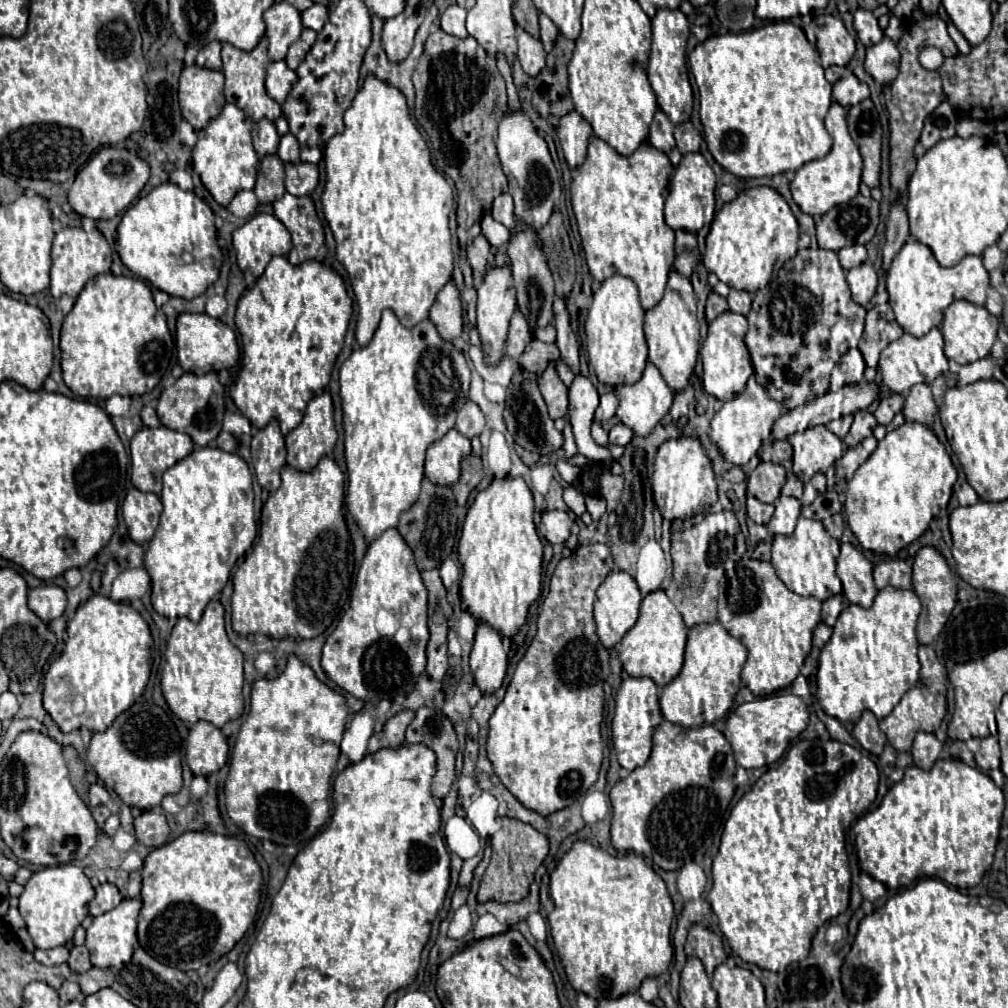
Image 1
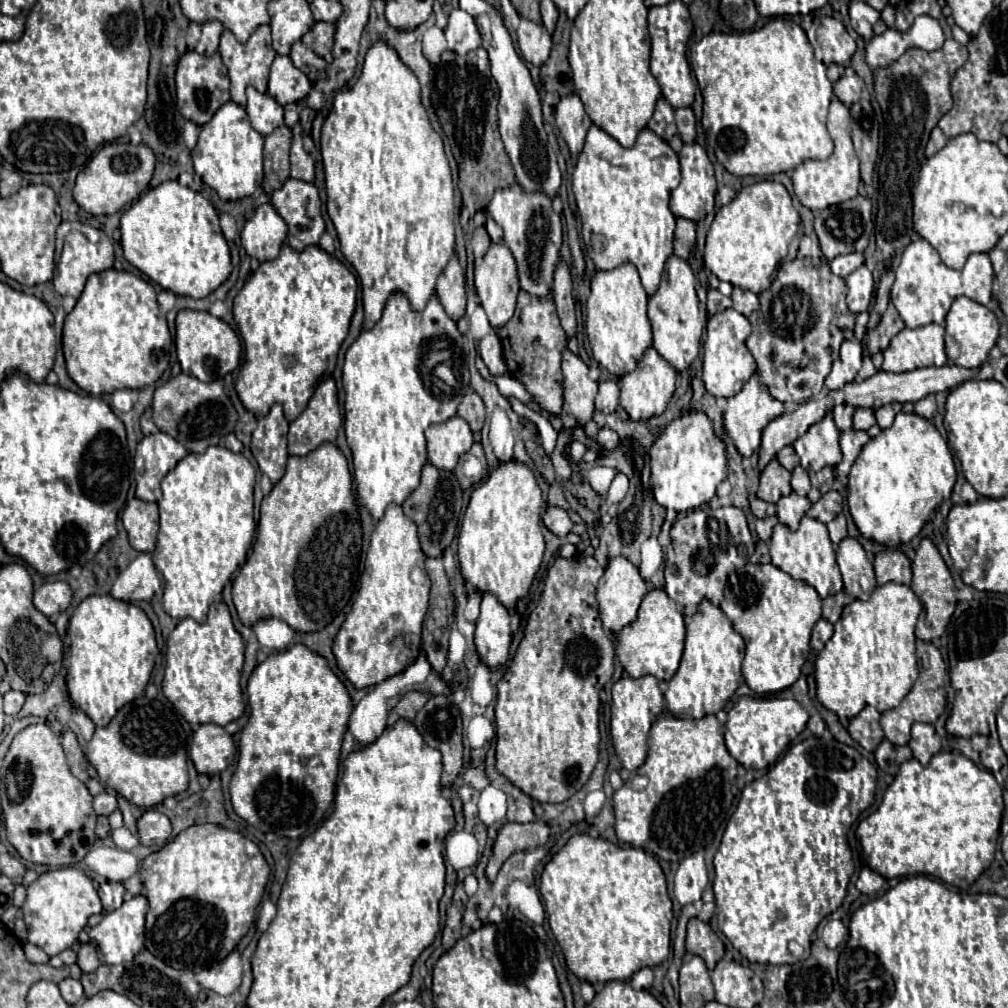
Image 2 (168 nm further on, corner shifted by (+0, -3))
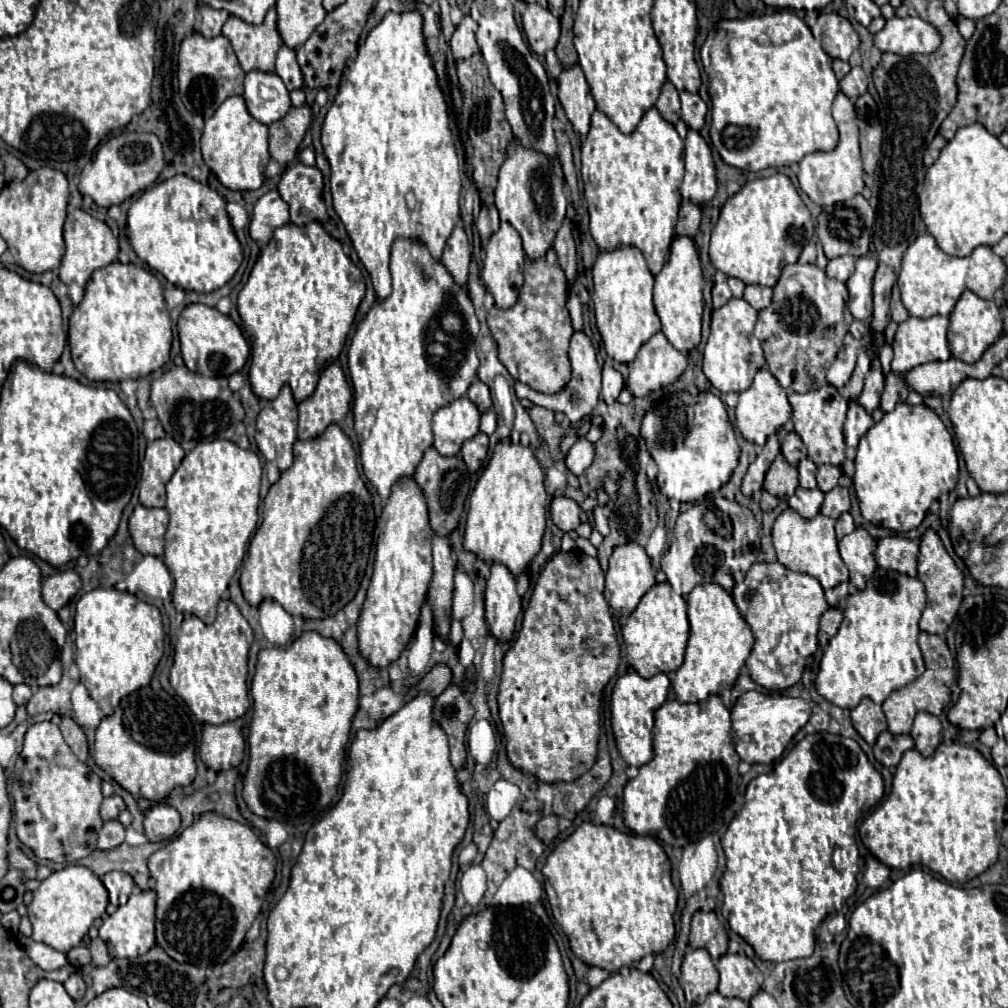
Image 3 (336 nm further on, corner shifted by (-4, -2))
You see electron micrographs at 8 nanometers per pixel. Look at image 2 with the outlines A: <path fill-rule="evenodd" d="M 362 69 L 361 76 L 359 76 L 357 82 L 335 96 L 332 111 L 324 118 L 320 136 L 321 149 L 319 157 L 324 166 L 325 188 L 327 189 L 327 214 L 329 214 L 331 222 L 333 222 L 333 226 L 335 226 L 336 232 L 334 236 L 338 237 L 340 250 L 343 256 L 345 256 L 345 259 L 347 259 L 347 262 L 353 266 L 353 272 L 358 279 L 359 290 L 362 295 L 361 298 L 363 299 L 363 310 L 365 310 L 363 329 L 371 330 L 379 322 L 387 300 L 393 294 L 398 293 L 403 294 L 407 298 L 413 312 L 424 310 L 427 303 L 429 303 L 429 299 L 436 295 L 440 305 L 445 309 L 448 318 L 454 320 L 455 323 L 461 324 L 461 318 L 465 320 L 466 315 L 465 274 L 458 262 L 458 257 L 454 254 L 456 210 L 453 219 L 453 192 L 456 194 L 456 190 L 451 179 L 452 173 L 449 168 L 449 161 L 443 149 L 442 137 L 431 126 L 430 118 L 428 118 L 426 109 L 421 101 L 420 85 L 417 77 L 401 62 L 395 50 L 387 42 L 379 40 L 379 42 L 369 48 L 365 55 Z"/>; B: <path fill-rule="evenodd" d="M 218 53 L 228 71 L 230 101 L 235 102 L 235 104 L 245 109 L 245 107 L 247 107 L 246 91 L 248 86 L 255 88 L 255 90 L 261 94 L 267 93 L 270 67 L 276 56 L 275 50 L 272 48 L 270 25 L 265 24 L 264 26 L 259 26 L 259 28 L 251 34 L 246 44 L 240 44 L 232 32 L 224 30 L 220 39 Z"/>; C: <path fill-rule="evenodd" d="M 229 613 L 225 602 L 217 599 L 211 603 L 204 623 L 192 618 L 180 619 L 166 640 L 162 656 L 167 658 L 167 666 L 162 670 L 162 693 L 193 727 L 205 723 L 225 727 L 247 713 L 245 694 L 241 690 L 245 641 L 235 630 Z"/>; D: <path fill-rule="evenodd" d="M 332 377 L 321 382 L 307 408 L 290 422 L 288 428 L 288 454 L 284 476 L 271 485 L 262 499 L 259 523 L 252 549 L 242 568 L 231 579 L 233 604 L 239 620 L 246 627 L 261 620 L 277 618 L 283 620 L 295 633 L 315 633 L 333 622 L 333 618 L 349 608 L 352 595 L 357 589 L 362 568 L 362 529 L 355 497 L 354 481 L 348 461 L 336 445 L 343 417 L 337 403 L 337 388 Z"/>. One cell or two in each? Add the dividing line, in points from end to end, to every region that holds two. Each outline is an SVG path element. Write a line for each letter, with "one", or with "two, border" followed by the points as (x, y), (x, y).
A: two, border (454, 254), (436, 278), (434, 294)
B: one
C: one
D: two, border (335, 443), (329, 441), (321, 443), (303, 456), (290, 455)

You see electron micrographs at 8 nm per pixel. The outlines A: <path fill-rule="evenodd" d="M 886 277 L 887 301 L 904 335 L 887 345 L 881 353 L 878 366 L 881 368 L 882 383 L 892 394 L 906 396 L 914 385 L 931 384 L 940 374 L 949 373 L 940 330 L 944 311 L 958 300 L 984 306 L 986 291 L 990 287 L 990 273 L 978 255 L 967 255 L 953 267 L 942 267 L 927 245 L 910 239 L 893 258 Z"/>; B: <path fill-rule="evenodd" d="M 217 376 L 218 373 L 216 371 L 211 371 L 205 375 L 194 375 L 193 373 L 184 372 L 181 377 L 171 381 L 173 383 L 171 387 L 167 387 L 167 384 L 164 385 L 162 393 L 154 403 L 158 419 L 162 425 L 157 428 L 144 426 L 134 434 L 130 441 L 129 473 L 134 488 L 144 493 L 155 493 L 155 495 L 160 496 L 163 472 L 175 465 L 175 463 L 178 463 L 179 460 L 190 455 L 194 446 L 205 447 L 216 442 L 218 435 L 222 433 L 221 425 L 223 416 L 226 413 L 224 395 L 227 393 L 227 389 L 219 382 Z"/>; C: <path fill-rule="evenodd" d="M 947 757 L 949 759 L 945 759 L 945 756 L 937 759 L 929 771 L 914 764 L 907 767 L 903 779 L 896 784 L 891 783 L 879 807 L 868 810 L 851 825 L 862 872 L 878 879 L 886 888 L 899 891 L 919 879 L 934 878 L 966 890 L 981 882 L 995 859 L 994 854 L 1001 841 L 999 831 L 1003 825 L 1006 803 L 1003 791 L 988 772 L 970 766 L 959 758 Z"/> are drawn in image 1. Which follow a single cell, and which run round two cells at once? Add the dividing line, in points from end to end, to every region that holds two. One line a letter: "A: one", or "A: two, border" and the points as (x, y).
A: two, border (939, 328), (933, 326), (920, 336), (915, 336), (908, 332), (904, 333)
B: two, border (162, 424), (186, 433), (194, 445)
C: one

